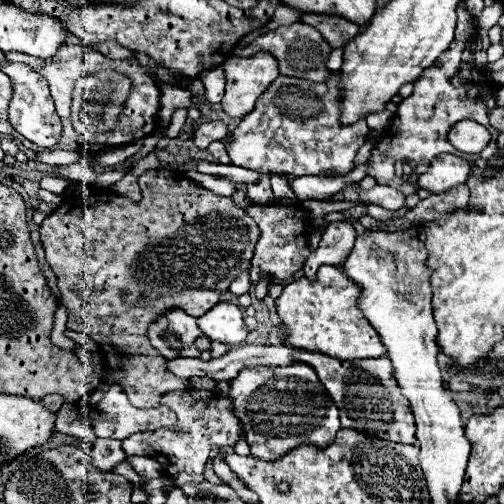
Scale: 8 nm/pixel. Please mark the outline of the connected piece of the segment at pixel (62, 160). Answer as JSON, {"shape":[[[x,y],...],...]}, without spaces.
{"shape":[[[42,150],[36,152],[34,160],[42,162],[42,164],[52,164],[52,166],[64,166],[64,164],[72,164],[80,158],[78,152],[68,152],[68,150]]]}

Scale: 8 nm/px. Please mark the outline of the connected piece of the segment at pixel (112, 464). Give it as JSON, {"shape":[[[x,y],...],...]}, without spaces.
{"shape":[[[96,440],[92,452],[90,452],[90,462],[98,472],[112,472],[120,462],[126,460],[126,454],[122,450],[120,440]]]}

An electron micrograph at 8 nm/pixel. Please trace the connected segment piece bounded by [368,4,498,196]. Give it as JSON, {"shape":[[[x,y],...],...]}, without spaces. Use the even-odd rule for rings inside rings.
{"shape":[[[460,4],[458,6],[458,26],[456,26],[456,36],[454,40],[458,42],[452,42],[448,50],[444,51],[432,66],[426,68],[422,72],[422,76],[414,82],[414,92],[412,96],[404,98],[400,104],[398,104],[398,112],[396,112],[396,118],[398,118],[397,132],[391,137],[391,142],[386,142],[386,146],[376,146],[371,153],[370,161],[368,164],[368,176],[374,176],[378,184],[390,184],[394,186],[396,190],[400,190],[404,196],[408,194],[414,194],[420,190],[418,182],[410,182],[410,180],[402,180],[396,176],[394,172],[394,162],[396,160],[406,160],[414,174],[420,176],[426,172],[428,164],[432,162],[432,158],[440,152],[448,152],[452,154],[452,144],[446,140],[448,132],[450,132],[450,126],[460,122],[460,120],[476,120],[480,122],[482,126],[486,127],[491,134],[492,144],[496,146],[496,138],[498,138],[498,131],[490,124],[488,124],[487,108],[482,103],[475,104],[474,100],[466,100],[466,96],[458,96],[458,92],[454,92],[454,86],[450,82],[450,78],[457,72],[459,68],[459,57],[465,47],[466,42],[472,42],[474,38],[478,36],[478,24],[476,24],[476,18],[472,14],[468,14],[466,6]]]}

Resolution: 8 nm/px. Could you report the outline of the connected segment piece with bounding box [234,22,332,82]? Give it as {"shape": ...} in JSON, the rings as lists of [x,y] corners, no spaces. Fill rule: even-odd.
{"shape":[[[294,22],[290,26],[278,26],[276,30],[264,34],[264,36],[258,36],[252,44],[248,44],[240,50],[234,50],[234,54],[242,56],[242,58],[250,58],[250,56],[254,56],[262,50],[276,58],[280,74],[284,74],[284,76],[304,78],[304,80],[310,80],[310,82],[326,82],[328,76],[330,76],[330,70],[326,68],[326,60],[328,60],[332,48],[316,28],[312,28],[304,22]],[[316,46],[318,46],[318,52],[316,52]]]}

